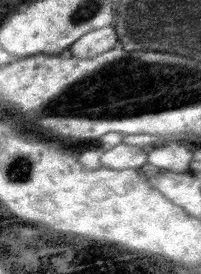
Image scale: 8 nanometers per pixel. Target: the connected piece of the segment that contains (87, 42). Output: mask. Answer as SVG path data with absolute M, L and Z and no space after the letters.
M115 21L101 29L84 34L74 44L71 44L71 54L77 58L92 58L117 45Z

